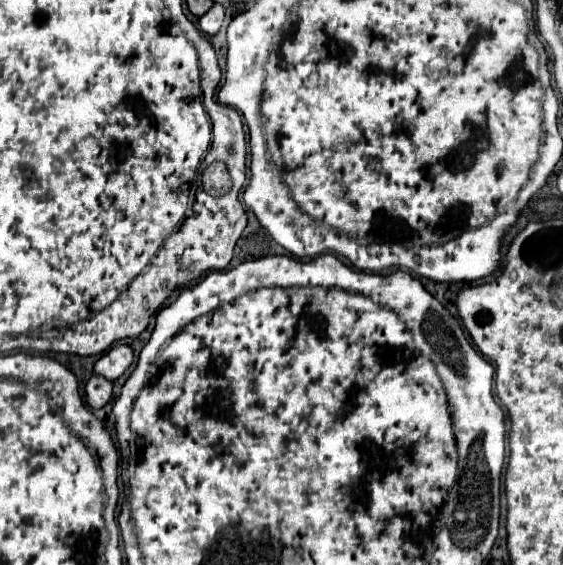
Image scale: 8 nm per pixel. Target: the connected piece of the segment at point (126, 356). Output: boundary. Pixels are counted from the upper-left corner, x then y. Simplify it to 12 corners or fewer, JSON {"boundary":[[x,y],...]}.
{"boundary":[[127,344],[107,350],[93,372],[117,380],[133,362]]}

